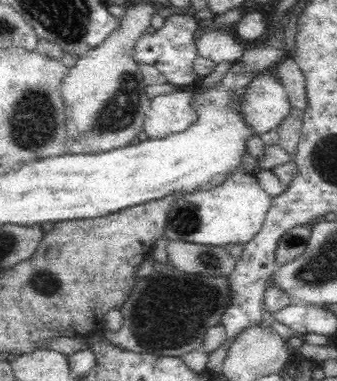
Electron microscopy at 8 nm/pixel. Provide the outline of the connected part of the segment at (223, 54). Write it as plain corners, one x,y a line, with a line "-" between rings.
207,27
197,34
196,53
214,63
237,62
245,47
234,35
224,32
221,28

